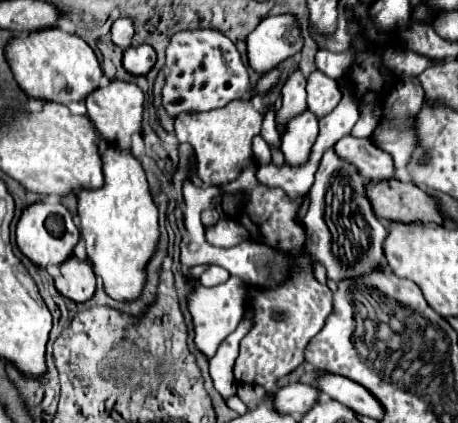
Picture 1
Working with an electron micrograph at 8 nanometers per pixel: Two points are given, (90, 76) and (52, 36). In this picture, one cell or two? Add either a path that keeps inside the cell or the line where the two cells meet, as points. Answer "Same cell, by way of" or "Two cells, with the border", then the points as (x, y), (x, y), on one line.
Same cell, by way of (67, 65)

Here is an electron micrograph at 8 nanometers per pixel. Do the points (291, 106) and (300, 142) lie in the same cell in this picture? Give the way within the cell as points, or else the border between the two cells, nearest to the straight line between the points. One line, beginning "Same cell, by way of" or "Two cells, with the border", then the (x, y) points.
Two cells, with the border (281, 135), (285, 132), (286, 122), (289, 119), (292, 119), (295, 115), (301, 114), (303, 111), (305, 111), (307, 107)

